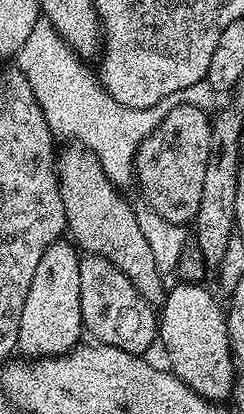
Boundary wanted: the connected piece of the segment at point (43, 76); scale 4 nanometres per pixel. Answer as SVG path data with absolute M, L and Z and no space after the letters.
M46 19L33 23L32 33L17 55L17 67L25 79L29 79L29 87L33 87L33 95L52 134L56 138L64 137L67 143L88 149L97 157L105 175L109 175L116 187L135 181L135 156L141 143L161 124L165 115L173 111L173 107L192 105L204 111L216 108L217 94L210 87L173 91L173 95L161 99L161 103L153 107L125 107L110 97L99 84L98 76L83 65L86 64L65 44L61 35L57 35L53 23Z

